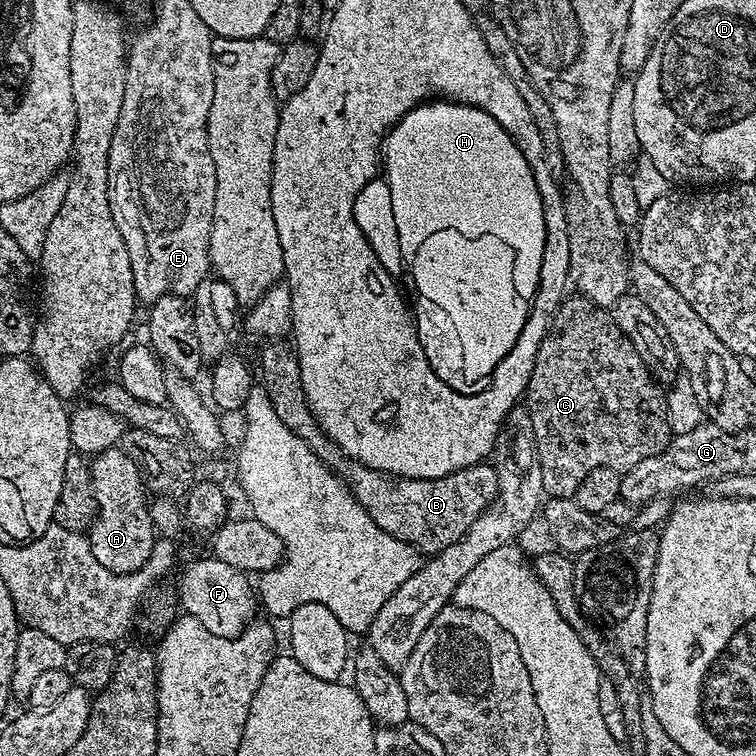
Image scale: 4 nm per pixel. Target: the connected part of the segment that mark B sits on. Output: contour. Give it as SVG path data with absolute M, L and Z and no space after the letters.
M268 342L260 352L260 368L264 371L262 386L278 410L278 418L318 454L322 463L328 465L352 492L352 497L370 514L370 518L394 538L412 545L424 554L435 554L446 546L456 544L474 526L474 522L483 514L488 505L496 498L498 476L491 463L485 462L466 466L446 478L429 480L406 480L389 476L365 464L352 460L342 449L329 438L318 426L314 414L304 401L304 391L300 385L300 364L296 353L284 342Z

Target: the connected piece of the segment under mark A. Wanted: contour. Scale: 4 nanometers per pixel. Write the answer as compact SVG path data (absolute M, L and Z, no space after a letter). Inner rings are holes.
M119 446L91 457L94 498L98 502L96 521L87 533L90 550L106 570L114 574L130 574L146 566L146 558L154 550L158 533L152 526L150 496L140 468Z

